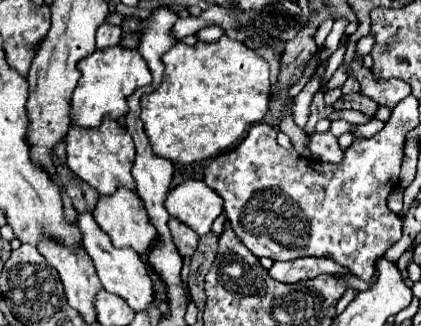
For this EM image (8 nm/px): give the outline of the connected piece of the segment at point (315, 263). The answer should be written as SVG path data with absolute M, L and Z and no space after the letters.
M298 258L290 262L274 262L274 266L270 268L270 276L274 280L288 282L288 284L310 280L322 274L338 276L338 274L348 274L348 270L328 258Z

